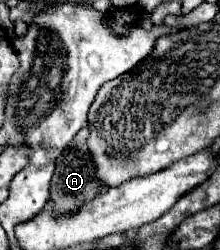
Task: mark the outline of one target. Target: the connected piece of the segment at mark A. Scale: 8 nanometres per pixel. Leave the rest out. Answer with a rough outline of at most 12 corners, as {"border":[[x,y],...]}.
{"border":[[88,128],[56,158],[50,202],[56,216],[78,212],[104,190]]}

